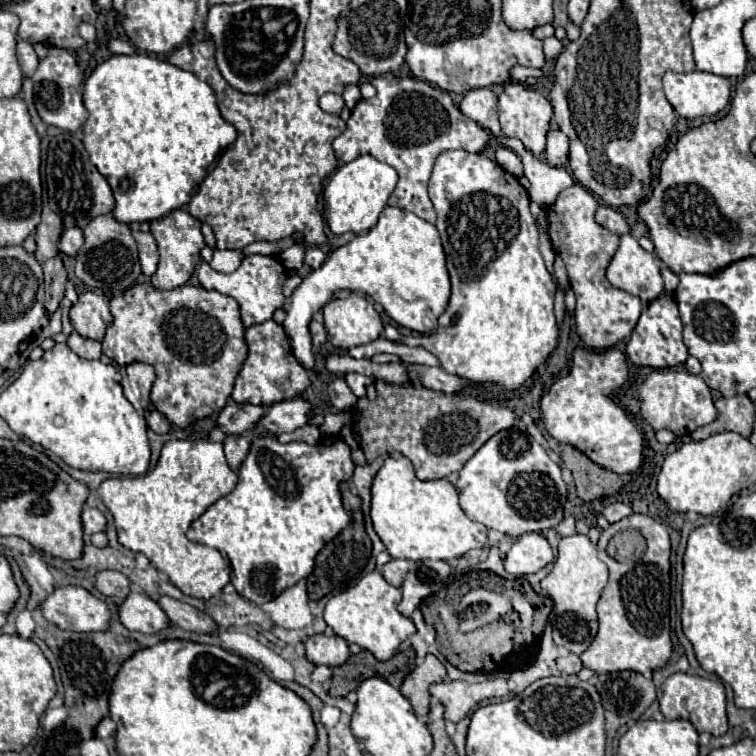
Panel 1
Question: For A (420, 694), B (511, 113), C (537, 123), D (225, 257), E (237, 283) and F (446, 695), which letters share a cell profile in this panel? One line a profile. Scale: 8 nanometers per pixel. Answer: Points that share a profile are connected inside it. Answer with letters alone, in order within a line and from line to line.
A
B C
D
E
F

